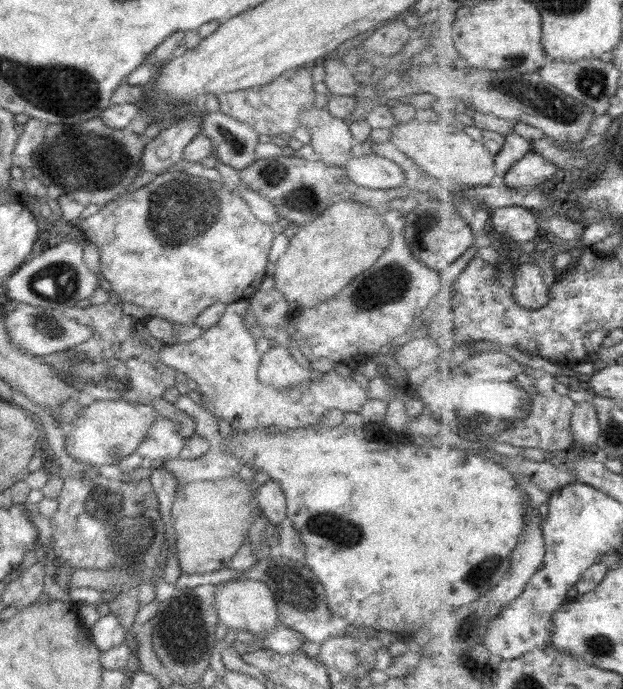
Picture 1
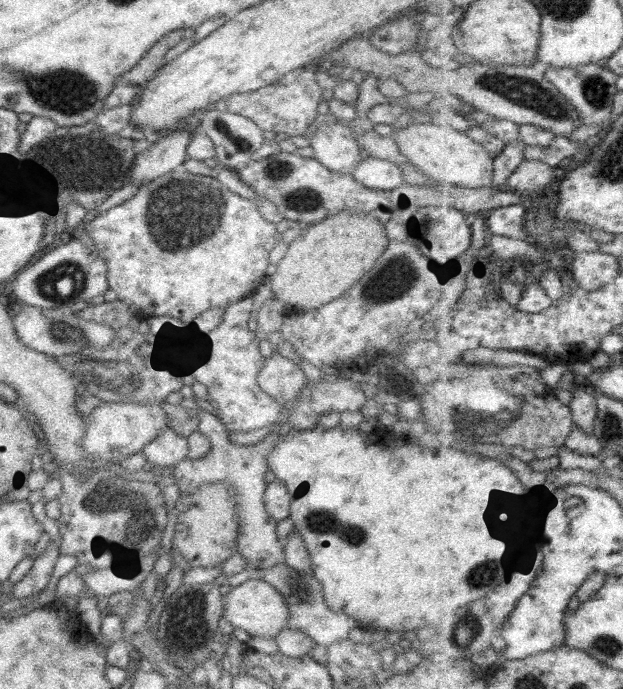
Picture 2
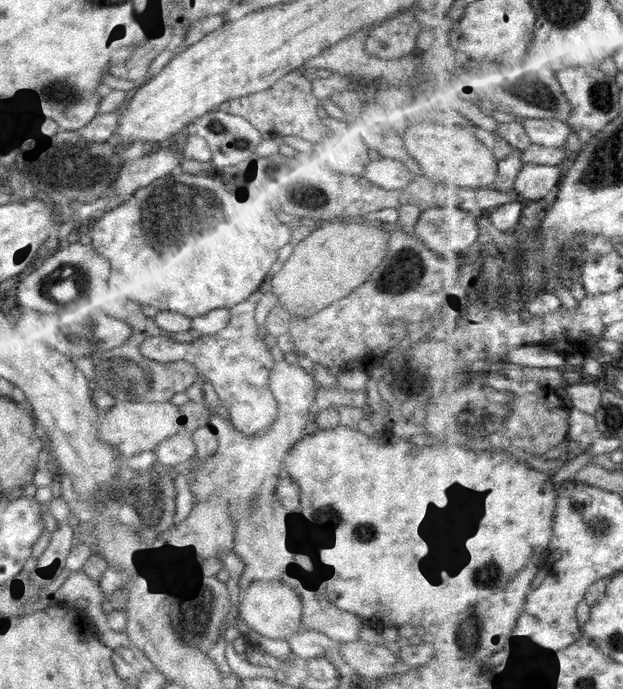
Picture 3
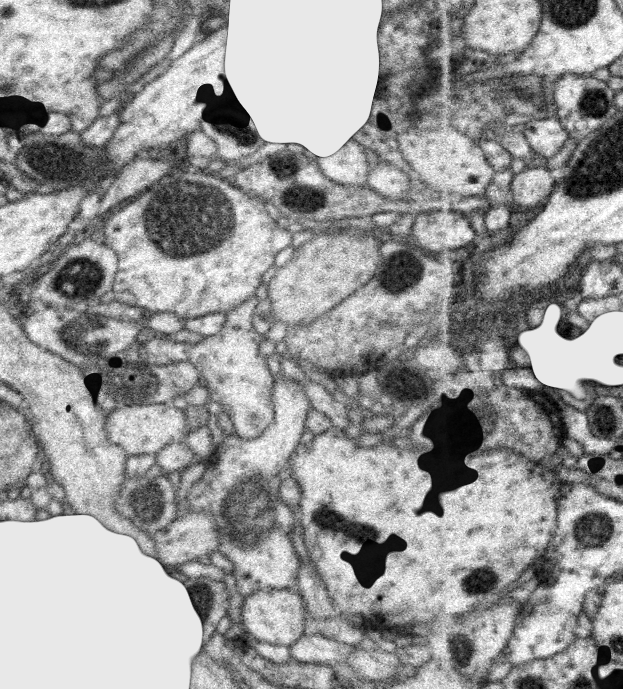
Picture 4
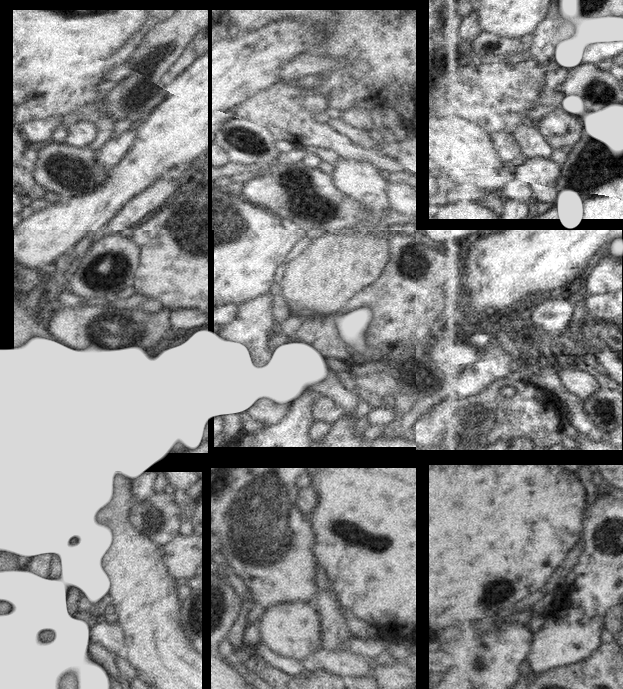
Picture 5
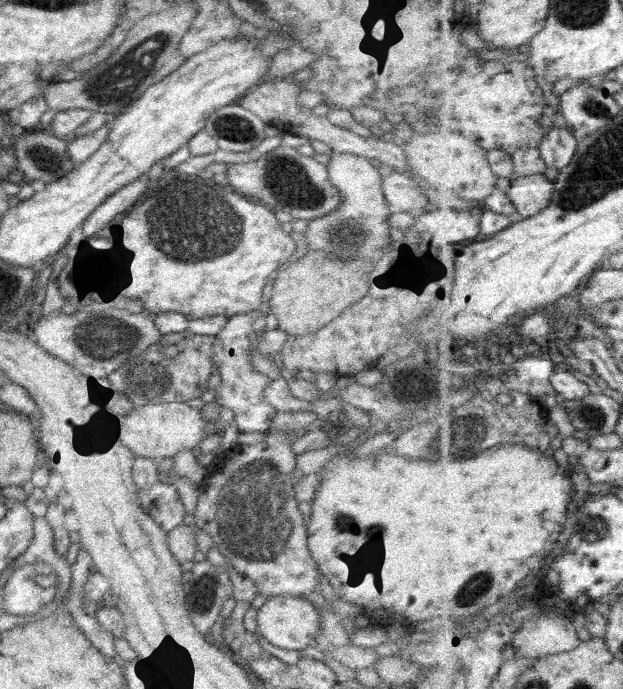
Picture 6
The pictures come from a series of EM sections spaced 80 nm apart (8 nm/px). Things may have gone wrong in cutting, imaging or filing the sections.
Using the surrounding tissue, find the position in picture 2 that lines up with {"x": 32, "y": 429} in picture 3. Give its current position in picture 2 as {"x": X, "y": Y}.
{"x": 27, "y": 432}

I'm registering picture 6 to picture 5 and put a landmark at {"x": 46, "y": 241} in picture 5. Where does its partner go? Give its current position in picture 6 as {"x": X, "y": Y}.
{"x": 25, "y": 245}

